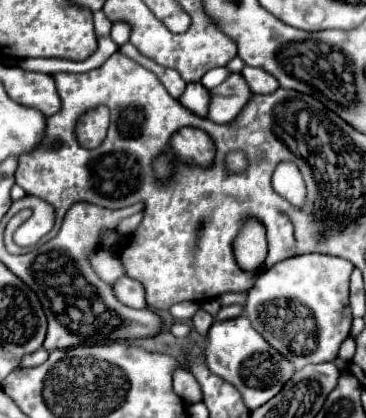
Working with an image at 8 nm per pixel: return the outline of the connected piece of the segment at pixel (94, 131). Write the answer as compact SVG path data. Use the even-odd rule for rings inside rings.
M94 107L94 111L86 111L82 119L76 123L76 137L79 143L86 149L94 149L102 145L102 139L106 137L106 129L110 123L110 115L106 107Z

